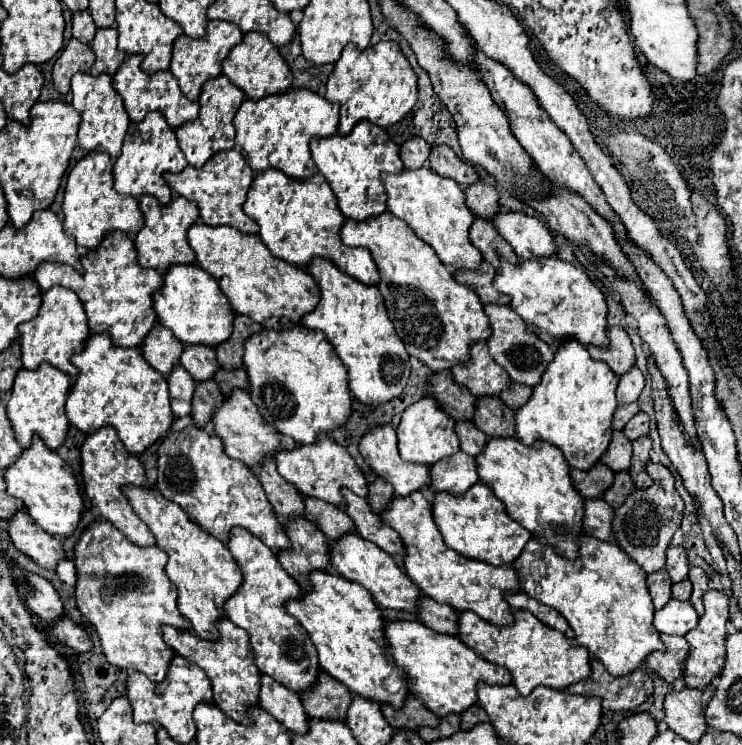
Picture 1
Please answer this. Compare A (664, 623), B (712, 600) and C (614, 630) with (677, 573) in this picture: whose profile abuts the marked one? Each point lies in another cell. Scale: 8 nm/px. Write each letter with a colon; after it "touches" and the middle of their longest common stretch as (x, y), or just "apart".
A: apart
B: apart
C: apart

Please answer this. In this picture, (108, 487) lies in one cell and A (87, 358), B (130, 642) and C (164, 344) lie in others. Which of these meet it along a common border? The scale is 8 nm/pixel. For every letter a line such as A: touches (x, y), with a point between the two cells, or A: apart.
A: touches (117, 436)
B: touches (123, 533)
C: apart

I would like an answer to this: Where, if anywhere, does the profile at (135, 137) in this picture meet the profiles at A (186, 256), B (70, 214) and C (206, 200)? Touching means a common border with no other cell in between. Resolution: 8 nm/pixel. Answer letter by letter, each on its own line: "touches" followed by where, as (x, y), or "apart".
A: touches (156, 198)
B: touches (115, 187)
C: touches (171, 172)

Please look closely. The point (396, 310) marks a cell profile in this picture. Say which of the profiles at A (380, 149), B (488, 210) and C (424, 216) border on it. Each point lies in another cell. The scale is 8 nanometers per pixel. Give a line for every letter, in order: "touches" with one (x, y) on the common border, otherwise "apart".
A: touches (365, 218)
B: apart
C: touches (419, 238)

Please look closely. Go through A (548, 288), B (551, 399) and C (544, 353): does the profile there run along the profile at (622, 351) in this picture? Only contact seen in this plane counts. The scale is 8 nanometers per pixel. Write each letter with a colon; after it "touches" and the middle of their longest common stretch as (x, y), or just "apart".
A: touches (600, 345)
B: touches (601, 360)
C: apart

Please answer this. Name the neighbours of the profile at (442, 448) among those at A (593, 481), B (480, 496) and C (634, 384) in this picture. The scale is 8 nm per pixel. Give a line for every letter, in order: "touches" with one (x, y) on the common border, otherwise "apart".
A: apart
B: apart
C: apart

